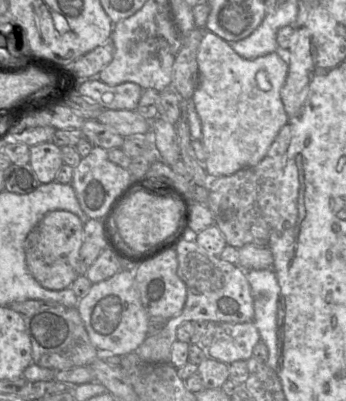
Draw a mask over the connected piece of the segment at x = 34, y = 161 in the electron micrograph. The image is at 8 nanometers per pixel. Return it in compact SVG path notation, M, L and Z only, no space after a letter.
M53 142L31 146L29 163L40 184L55 181L56 174L63 164L61 148Z

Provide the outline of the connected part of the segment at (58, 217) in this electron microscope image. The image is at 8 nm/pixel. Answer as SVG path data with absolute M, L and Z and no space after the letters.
M54 210L43 216L37 228L37 242L30 249L26 249L29 273L46 289L62 290L70 287L78 276L77 260L83 242L83 222L70 211Z

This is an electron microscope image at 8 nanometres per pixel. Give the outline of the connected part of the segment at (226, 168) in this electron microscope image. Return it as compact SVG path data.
M205 31L201 40L197 64L198 85L192 102L201 122L202 143L206 151L203 166L209 179L257 165L281 128L288 123L282 102L288 64L276 51L255 59L245 59L211 31Z

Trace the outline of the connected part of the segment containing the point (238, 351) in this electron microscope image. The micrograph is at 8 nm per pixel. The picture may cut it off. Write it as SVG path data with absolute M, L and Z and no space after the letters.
M252 321L216 323L208 357L228 365L237 360L246 361L252 357L254 346L259 341L259 332Z

